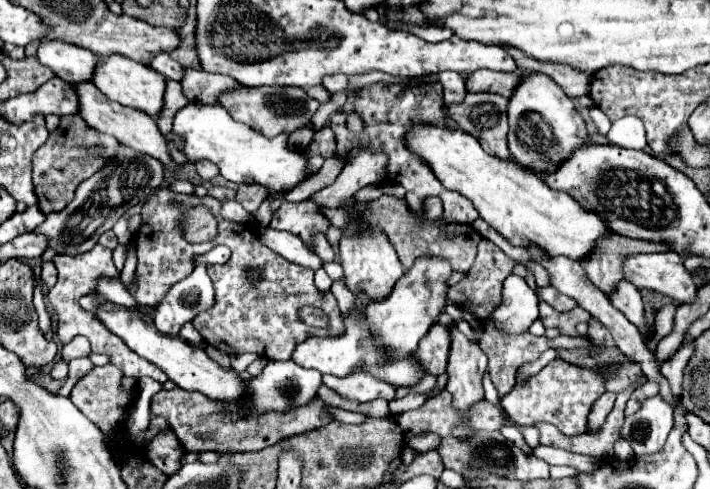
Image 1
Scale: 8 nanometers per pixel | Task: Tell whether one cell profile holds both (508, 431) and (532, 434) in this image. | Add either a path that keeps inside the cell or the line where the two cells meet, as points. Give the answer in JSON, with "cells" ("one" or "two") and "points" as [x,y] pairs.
{"cells":"two","points":[[512,425],[515,426],[520,432],[522,432],[527,444],[534,448]]}

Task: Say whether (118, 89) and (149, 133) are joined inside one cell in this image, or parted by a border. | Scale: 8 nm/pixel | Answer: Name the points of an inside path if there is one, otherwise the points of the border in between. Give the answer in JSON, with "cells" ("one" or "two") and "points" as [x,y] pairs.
{"cells":"two","points":[[93,81],[93,84],[109,100],[118,102],[121,106],[141,110],[141,112],[145,112],[150,117],[155,118]]}

